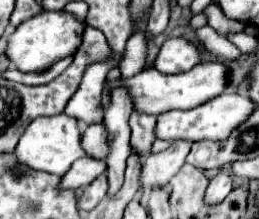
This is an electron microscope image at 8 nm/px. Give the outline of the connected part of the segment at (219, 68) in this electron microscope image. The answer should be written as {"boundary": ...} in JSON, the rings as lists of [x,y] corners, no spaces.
{"boundary":[[[203,62],[203,64],[197,64],[189,72],[181,72],[181,74],[173,74],[173,76],[161,76],[155,68],[143,68],[137,76],[117,78],[113,82],[105,82],[103,94],[101,94],[103,108],[111,106],[111,94],[115,88],[127,88],[131,102],[133,102],[133,110],[141,112],[141,114],[157,116],[157,114],[163,114],[169,110],[189,110],[189,108],[195,108],[195,106],[219,96],[221,92],[225,92],[227,66],[221,62]]]}

